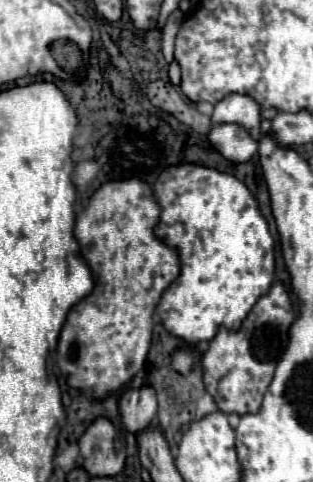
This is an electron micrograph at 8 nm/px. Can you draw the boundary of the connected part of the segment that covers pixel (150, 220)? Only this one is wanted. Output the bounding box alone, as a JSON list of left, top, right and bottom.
[57,177,181,399]

